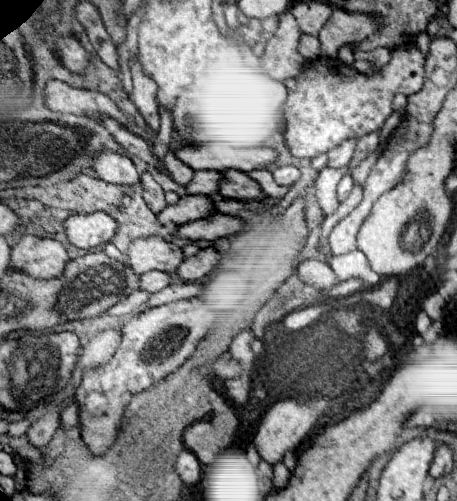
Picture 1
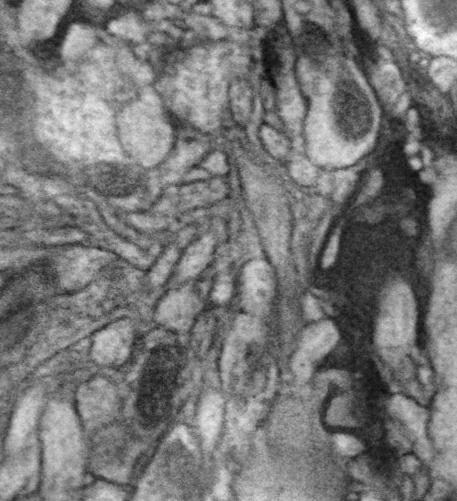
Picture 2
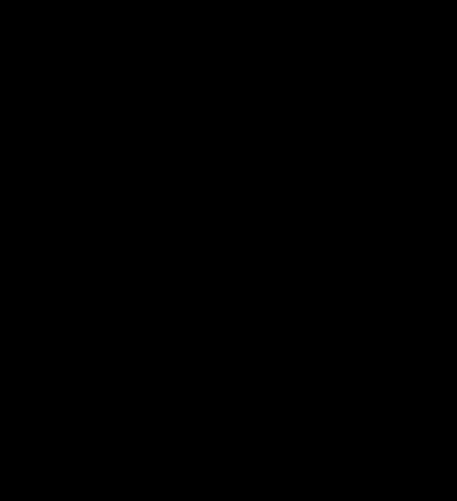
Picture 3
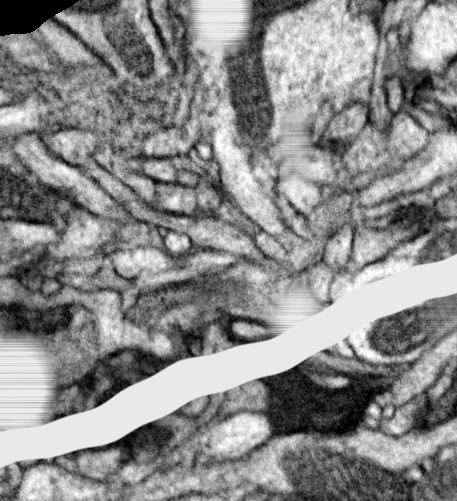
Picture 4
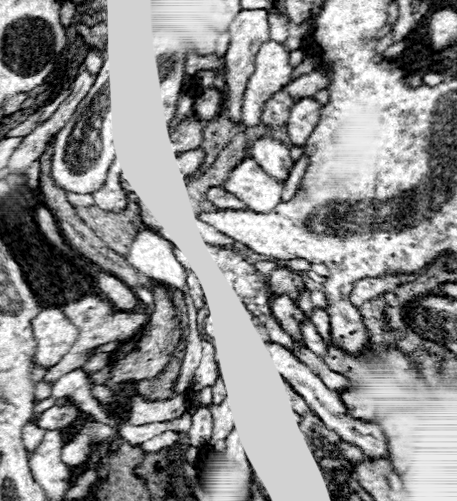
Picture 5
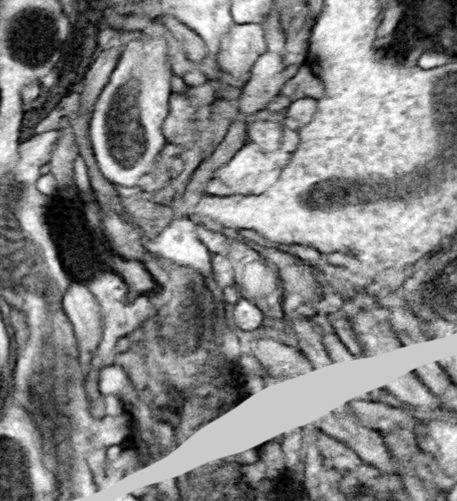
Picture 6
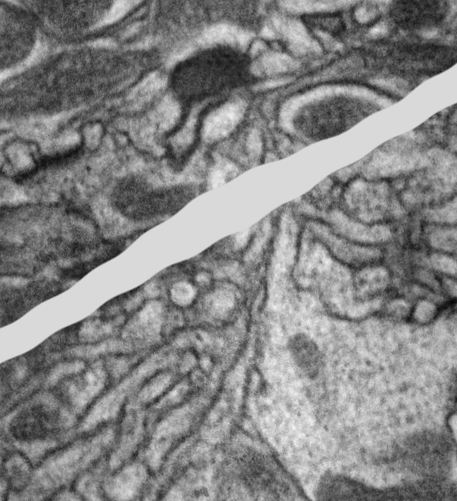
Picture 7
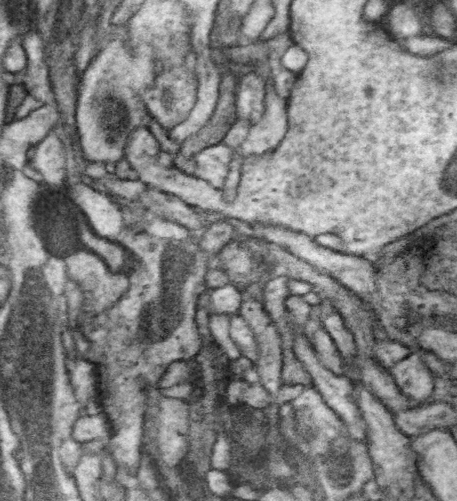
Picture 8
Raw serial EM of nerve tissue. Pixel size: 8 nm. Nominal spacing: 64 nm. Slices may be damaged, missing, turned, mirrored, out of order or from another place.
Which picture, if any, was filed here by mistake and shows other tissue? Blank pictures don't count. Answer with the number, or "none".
none

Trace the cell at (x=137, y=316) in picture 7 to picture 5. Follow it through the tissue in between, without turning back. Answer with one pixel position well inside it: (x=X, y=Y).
(x=333, y=413)

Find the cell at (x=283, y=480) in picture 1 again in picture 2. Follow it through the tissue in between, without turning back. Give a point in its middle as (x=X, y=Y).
(x=424, y=375)

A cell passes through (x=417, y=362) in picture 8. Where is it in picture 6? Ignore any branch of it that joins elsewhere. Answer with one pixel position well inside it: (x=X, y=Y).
(x=449, y=444)

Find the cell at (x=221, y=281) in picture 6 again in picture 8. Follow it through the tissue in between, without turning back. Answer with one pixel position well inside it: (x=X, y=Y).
(x=219, y=233)

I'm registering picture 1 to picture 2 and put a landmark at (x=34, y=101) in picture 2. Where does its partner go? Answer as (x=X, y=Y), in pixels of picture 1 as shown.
(x=191, y=14)

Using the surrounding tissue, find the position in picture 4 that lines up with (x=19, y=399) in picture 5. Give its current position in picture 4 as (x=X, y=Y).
(x=177, y=478)

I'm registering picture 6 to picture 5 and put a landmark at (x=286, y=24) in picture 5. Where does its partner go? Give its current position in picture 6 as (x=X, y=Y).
(x=283, y=40)

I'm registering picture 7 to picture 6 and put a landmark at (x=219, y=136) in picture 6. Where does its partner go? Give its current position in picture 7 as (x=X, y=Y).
(x=355, y=237)

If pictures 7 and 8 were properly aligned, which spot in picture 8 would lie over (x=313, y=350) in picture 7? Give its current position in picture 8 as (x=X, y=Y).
(x=305, y=179)

